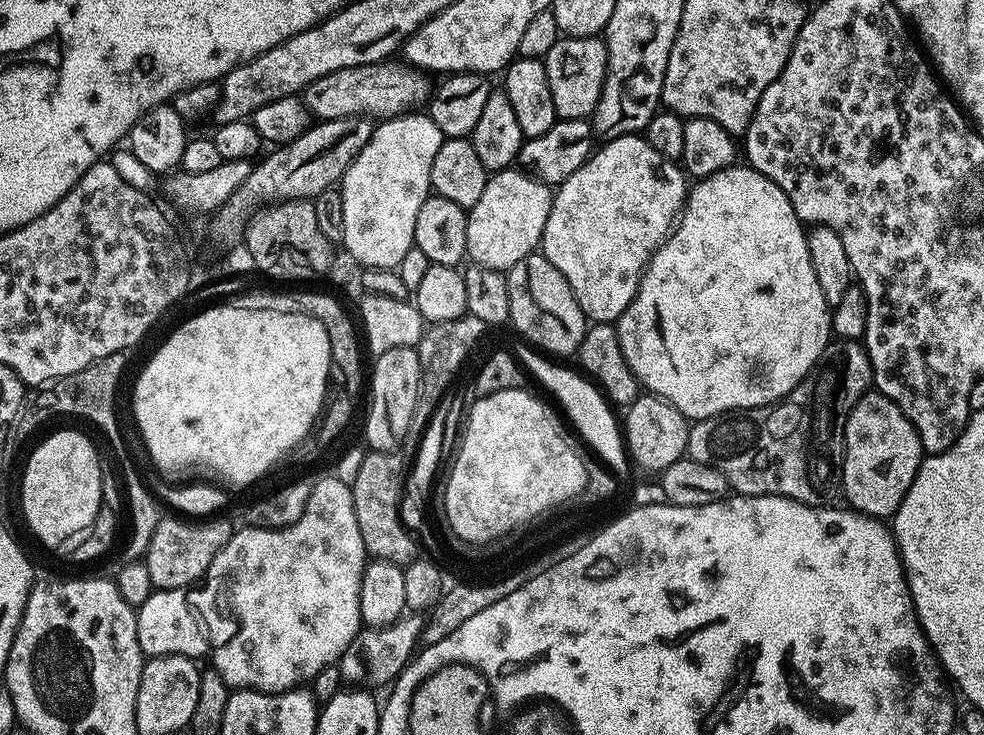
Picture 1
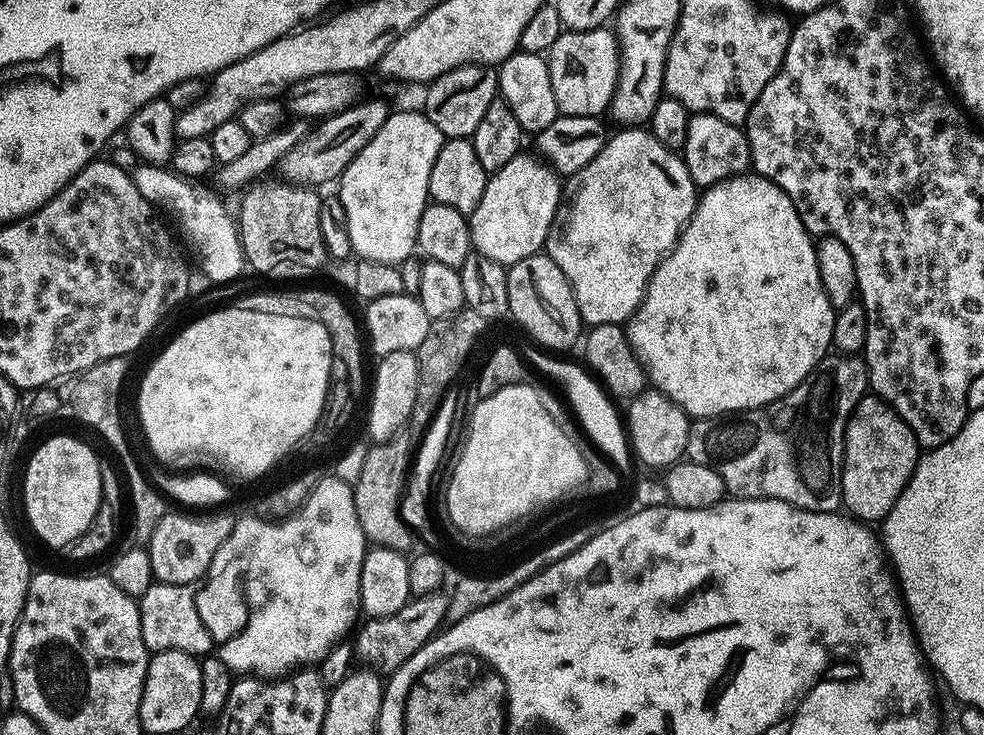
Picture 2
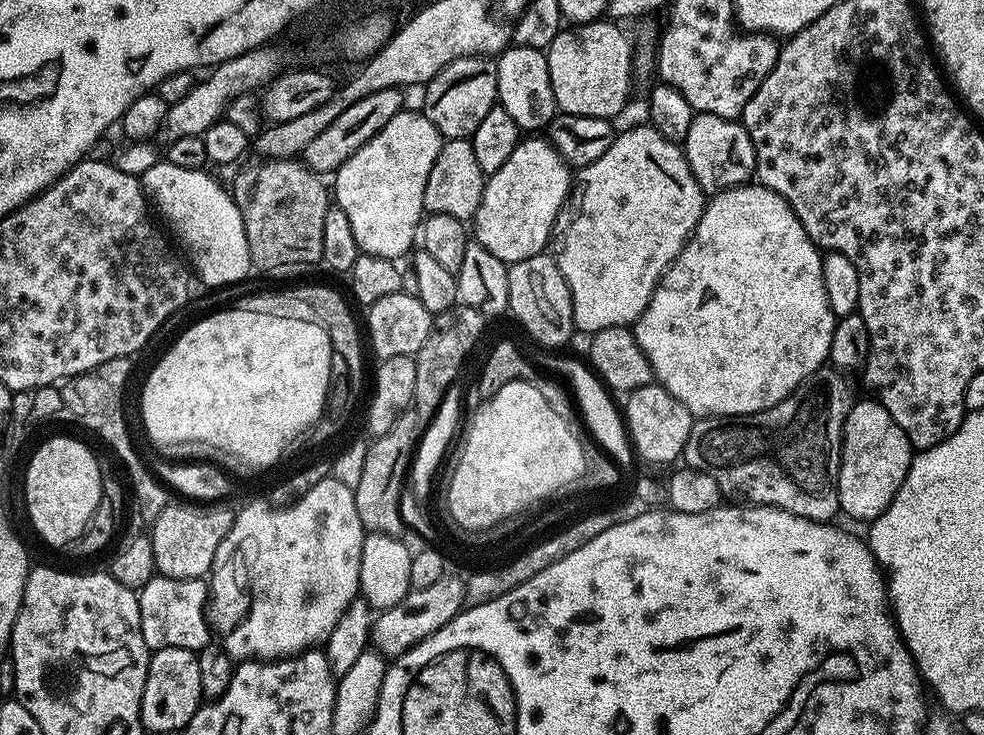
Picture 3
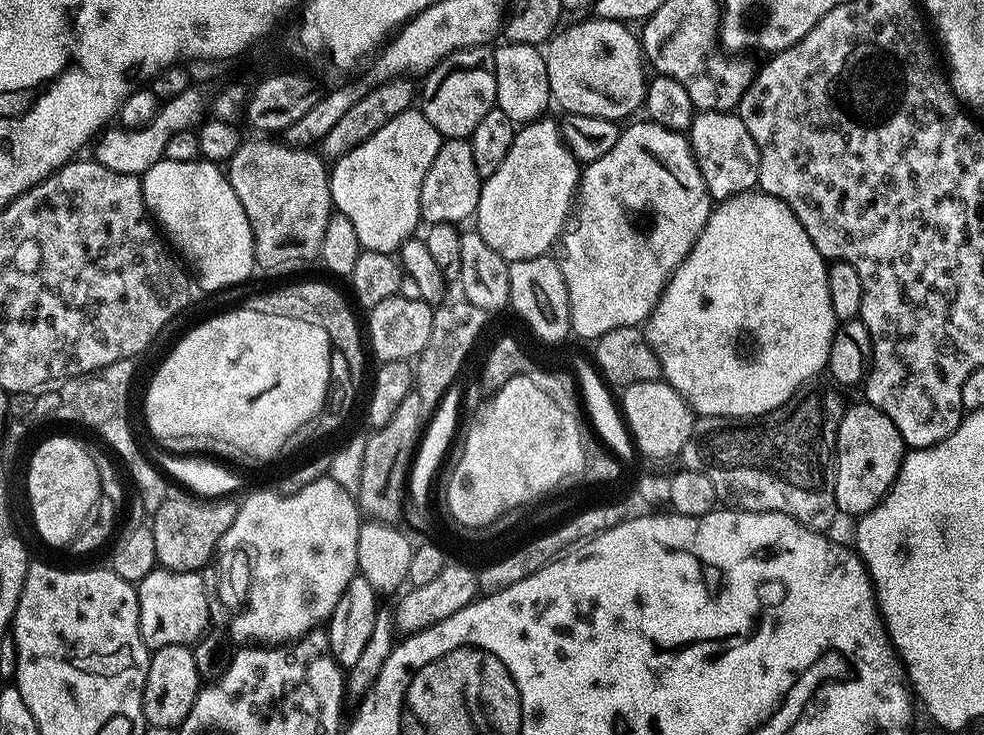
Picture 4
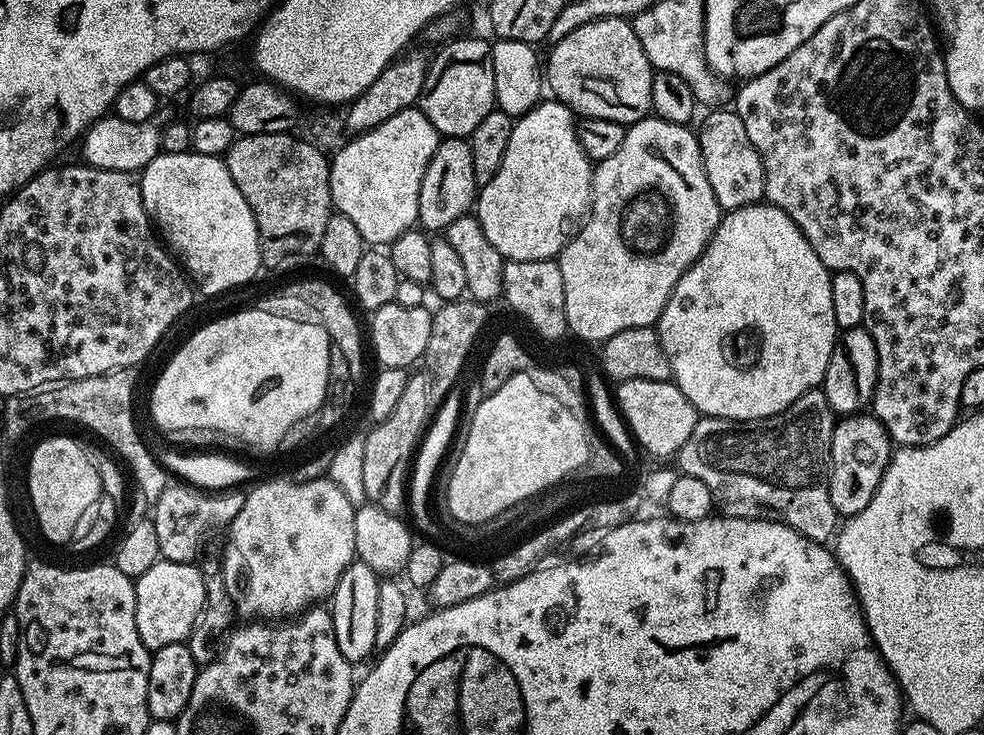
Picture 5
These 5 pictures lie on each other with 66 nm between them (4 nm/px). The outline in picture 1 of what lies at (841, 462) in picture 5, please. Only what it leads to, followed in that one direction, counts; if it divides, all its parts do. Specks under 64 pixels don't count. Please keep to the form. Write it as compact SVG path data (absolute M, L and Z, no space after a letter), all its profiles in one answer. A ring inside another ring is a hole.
M875 390L865 392L846 418L843 499L866 516L895 516L902 498L908 496L910 482L914 482L925 455L920 436L903 410L886 398L886 394Z

